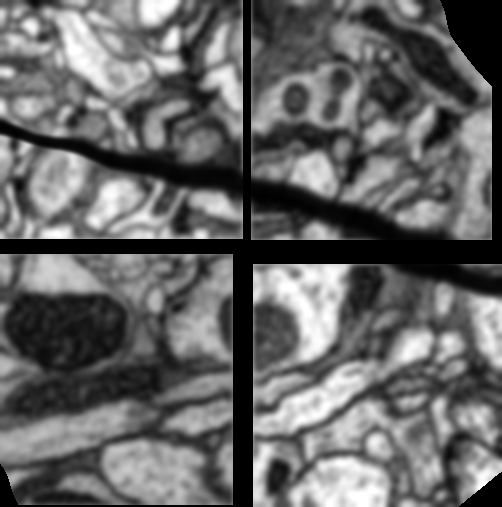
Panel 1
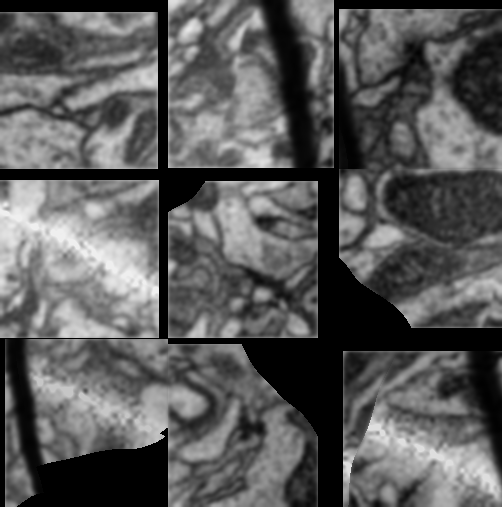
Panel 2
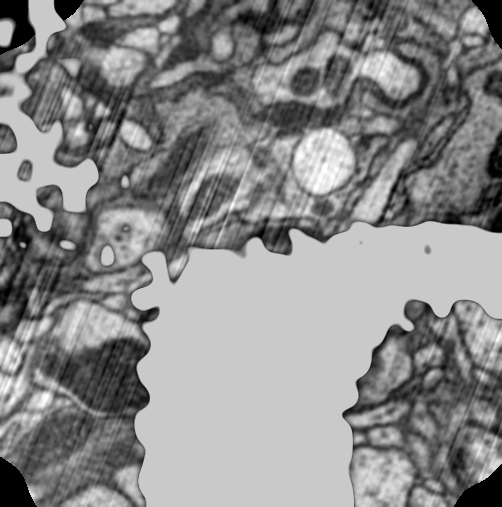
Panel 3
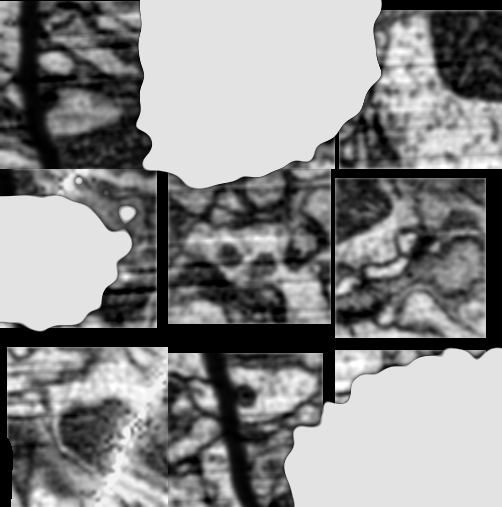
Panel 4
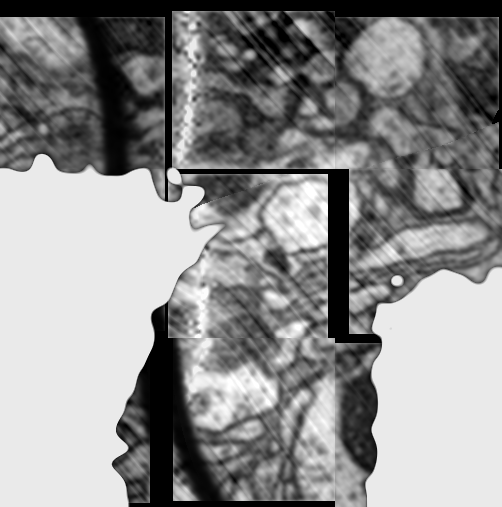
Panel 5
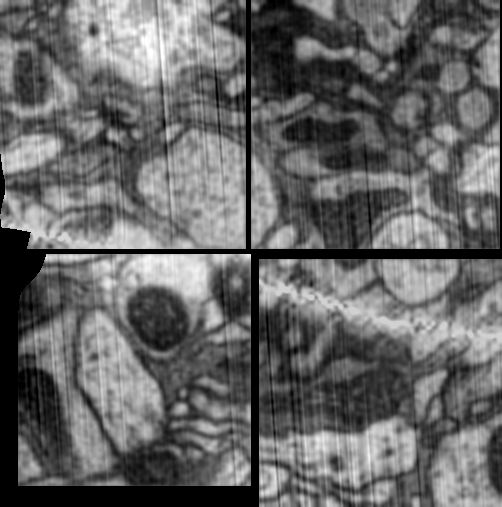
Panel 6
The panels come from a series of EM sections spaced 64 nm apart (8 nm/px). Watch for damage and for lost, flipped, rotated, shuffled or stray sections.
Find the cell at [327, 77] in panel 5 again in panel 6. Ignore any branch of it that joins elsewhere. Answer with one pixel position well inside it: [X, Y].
[455, 78]

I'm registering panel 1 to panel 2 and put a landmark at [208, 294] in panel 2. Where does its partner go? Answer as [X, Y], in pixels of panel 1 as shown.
[47, 98]

